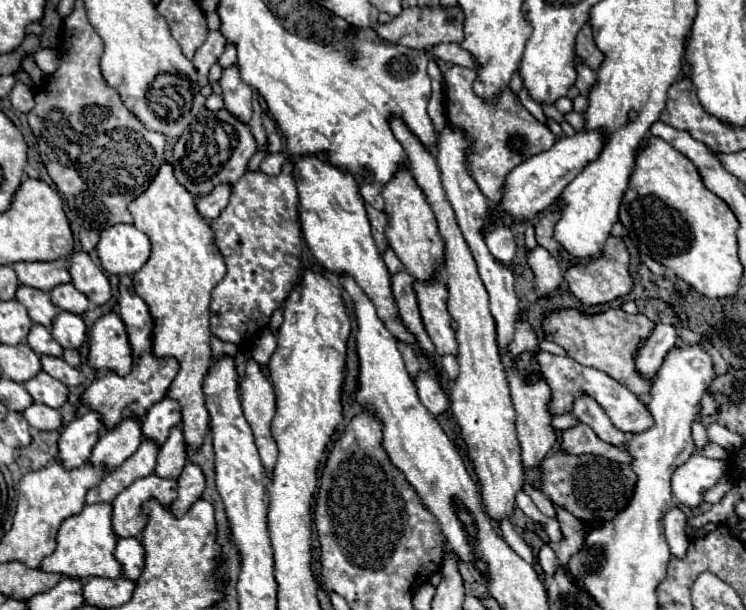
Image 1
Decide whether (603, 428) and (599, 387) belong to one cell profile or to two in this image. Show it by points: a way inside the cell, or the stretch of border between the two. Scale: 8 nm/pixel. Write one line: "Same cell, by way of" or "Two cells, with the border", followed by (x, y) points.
Two cells, with the border (572, 414), (573, 405), (577, 399), (584, 396), (592, 397), (601, 406), (601, 409), (605, 411), (611, 423), (619, 431), (624, 431), (628, 436)

